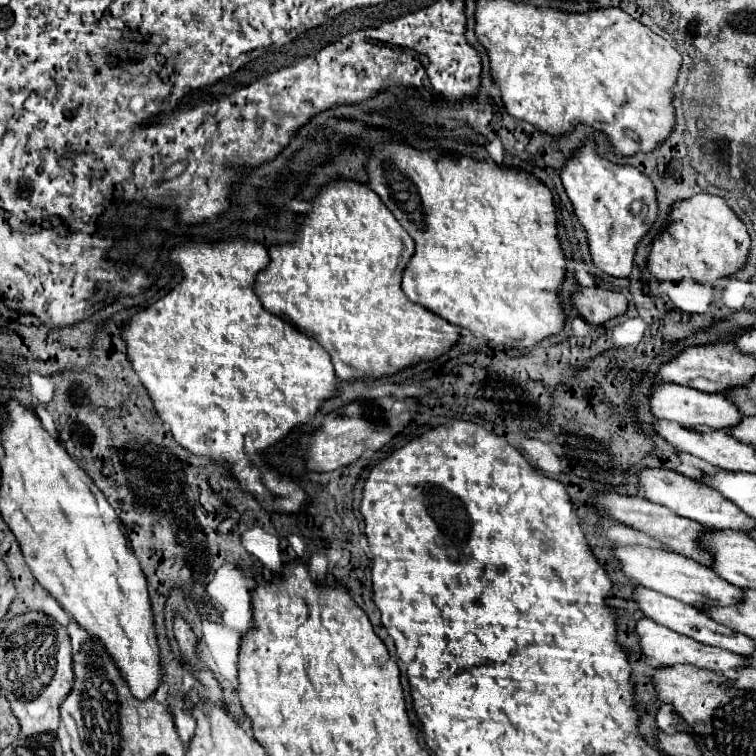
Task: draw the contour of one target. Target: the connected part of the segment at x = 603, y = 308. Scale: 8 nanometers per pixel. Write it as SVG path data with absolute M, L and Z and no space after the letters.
M580 287L580 293L572 297L574 307L578 313L590 323L590 325L604 325L606 321L620 317L628 309L628 301L622 293L606 291L600 287L594 289L584 289Z

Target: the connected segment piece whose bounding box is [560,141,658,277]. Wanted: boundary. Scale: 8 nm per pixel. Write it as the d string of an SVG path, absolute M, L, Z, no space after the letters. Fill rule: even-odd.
M588 141L586 147L578 151L562 167L562 183L568 199L574 205L576 217L588 233L592 261L598 269L612 277L630 277L636 247L642 237L652 229L658 217L656 189L654 183L636 167L616 165L602 159L594 143Z

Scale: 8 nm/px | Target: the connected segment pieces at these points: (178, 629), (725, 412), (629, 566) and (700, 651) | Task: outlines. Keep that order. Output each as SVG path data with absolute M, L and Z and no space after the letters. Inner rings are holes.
M176 615L176 619L174 619L174 635L176 635L176 641L180 645L180 651L188 659L196 661L196 637L194 637L190 625L180 615Z
M676 383L656 385L650 395L650 405L652 405L652 413L658 419L668 419L668 421L676 421L682 425L692 425L692 427L706 425L712 429L724 429L724 427L736 427L742 421L738 407L732 401L728 401L722 393L710 395L710 393L702 393L702 391L676 385Z
M618 545L614 549L614 555L622 563L622 571L626 577L638 581L644 587L650 587L658 593L670 595L682 603L694 605L696 609L706 609L706 607L726 607L726 605L736 605L744 599L742 589L734 587L720 575L716 575L710 567L696 563L694 559L682 557L678 553L668 553L668 551L658 551L650 549L644 545Z
M642 619L636 625L636 633L640 637L640 645L646 657L660 661L662 665L678 665L678 663L686 663L686 665L694 665L700 669L710 669L710 671L728 671L728 669L738 669L738 667L746 667L746 657L738 655L738 653L730 653L728 649L718 649L712 645L702 645L690 637L682 637L680 633L674 633L672 629L666 629L664 625L658 625L650 619Z

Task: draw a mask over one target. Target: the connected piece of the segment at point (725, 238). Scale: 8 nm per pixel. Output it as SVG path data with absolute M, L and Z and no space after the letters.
M700 193L690 201L674 205L668 227L660 233L648 257L648 269L658 281L694 281L714 285L718 279L738 273L750 253L750 235L740 217L726 205L722 197Z

